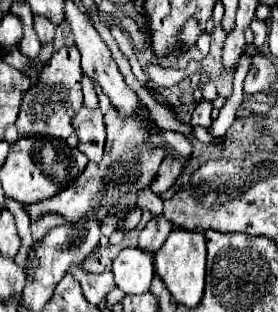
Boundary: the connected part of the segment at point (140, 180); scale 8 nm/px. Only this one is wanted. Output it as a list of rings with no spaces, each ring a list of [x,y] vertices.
[[[141,105],[137,115],[129,119],[119,119],[117,109],[111,107],[109,113],[105,115],[105,125],[107,125],[107,141],[105,141],[103,161],[99,165],[89,163],[85,171],[79,175],[79,179],[71,187],[61,191],[61,195],[53,195],[53,199],[45,199],[45,203],[29,205],[27,211],[33,219],[51,211],[63,215],[69,223],[79,221],[83,215],[105,219],[107,215],[115,215],[117,211],[137,203],[139,189],[149,187],[163,161],[161,151],[149,151],[149,147],[145,145],[145,139],[149,137],[147,107]]]

